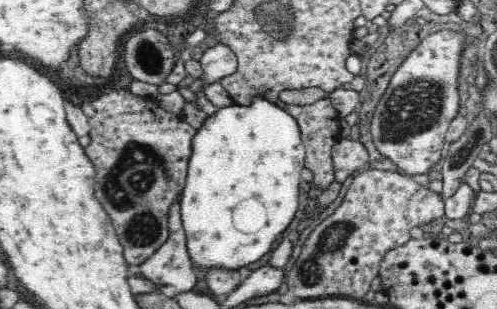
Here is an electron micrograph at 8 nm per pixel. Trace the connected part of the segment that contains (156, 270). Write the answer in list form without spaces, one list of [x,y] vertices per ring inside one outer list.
[[[175,199],[168,210],[168,240],[165,241],[145,262],[138,265],[129,265],[128,270],[141,274],[145,279],[156,284],[171,284],[175,288],[175,293],[187,292],[197,284],[197,273],[195,266],[189,255],[189,247],[187,247],[187,236],[182,223],[180,213],[179,199]]]

